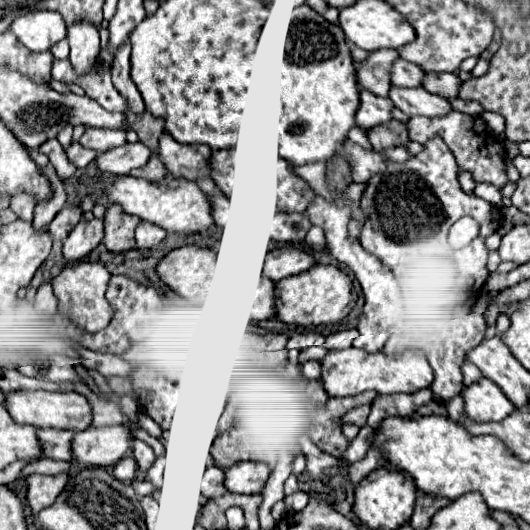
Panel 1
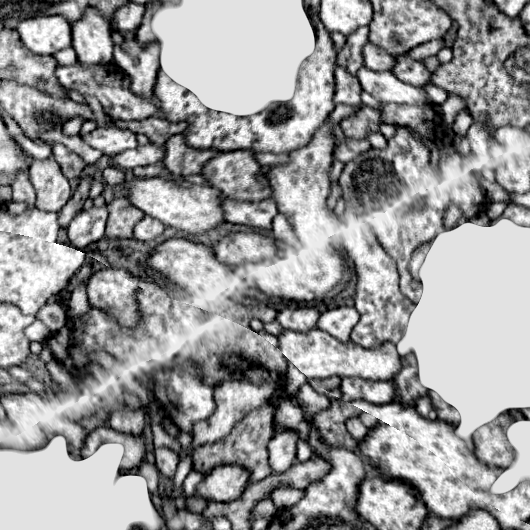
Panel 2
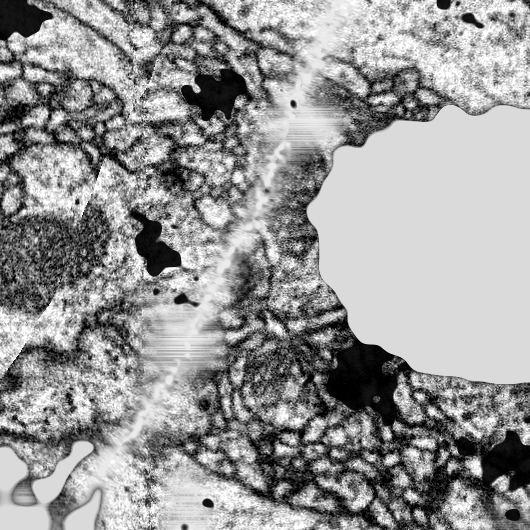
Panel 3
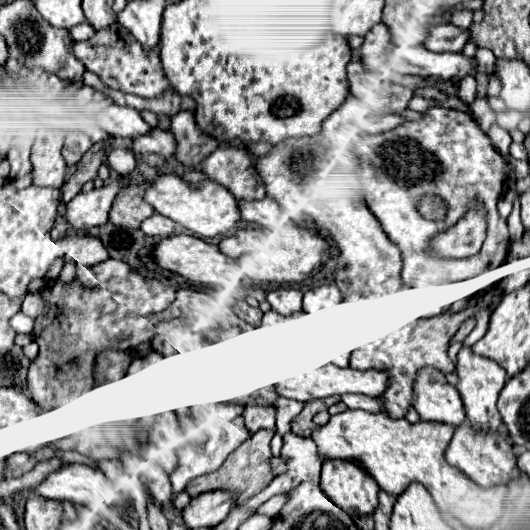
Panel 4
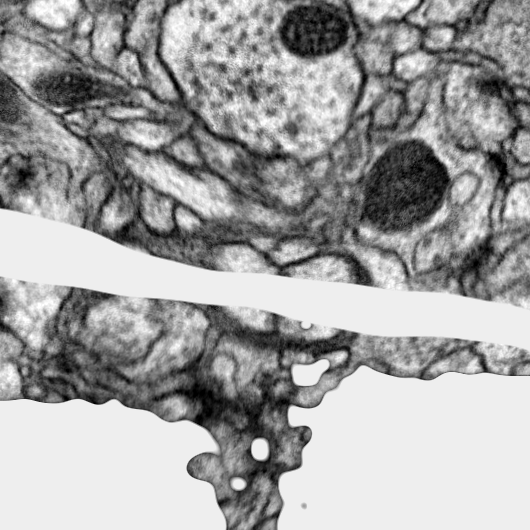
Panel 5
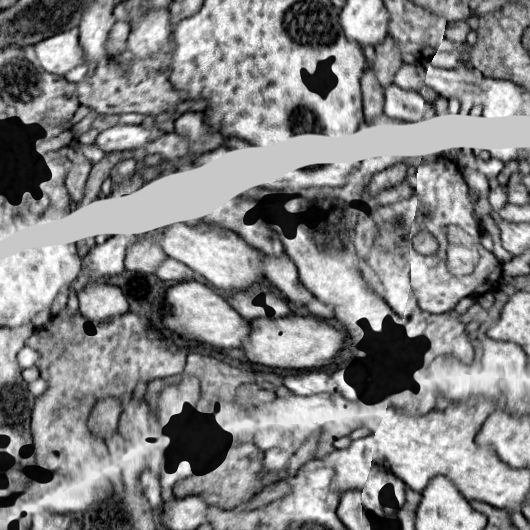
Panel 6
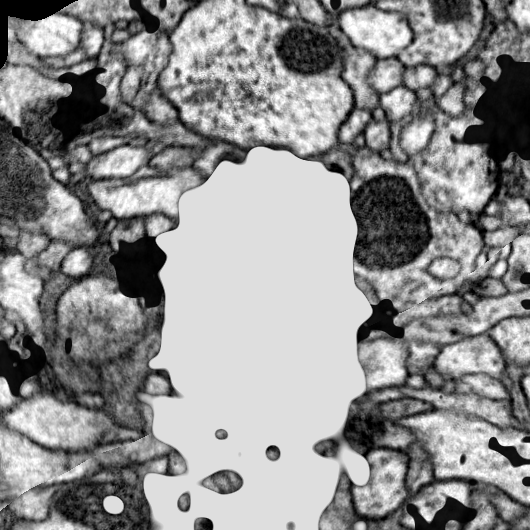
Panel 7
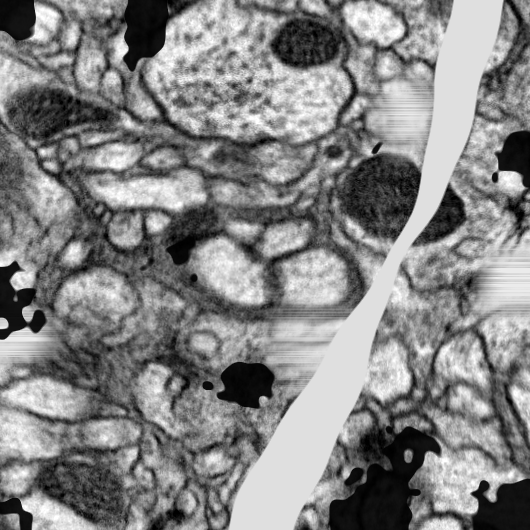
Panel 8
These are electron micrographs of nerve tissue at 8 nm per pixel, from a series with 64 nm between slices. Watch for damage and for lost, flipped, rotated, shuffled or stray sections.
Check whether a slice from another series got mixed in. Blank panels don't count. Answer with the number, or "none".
3

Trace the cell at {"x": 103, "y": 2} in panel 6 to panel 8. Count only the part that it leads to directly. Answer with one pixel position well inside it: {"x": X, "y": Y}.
{"x": 91, "y": 62}

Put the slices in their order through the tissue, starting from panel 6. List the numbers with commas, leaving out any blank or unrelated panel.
6, 4, 2, 1, 5, 8, 7

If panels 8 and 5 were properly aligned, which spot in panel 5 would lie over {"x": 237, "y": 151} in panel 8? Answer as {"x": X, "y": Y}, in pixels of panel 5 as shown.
{"x": 255, "y": 165}

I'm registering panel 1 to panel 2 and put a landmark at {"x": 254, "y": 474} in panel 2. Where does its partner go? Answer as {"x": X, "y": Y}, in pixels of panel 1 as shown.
{"x": 262, "y": 471}

